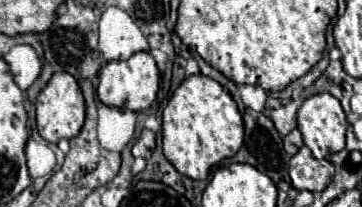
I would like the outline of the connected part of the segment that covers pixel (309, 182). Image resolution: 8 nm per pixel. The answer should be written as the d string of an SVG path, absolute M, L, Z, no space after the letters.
M301 147L289 163L289 177L297 191L323 191L331 183L329 167L321 165L307 147Z

